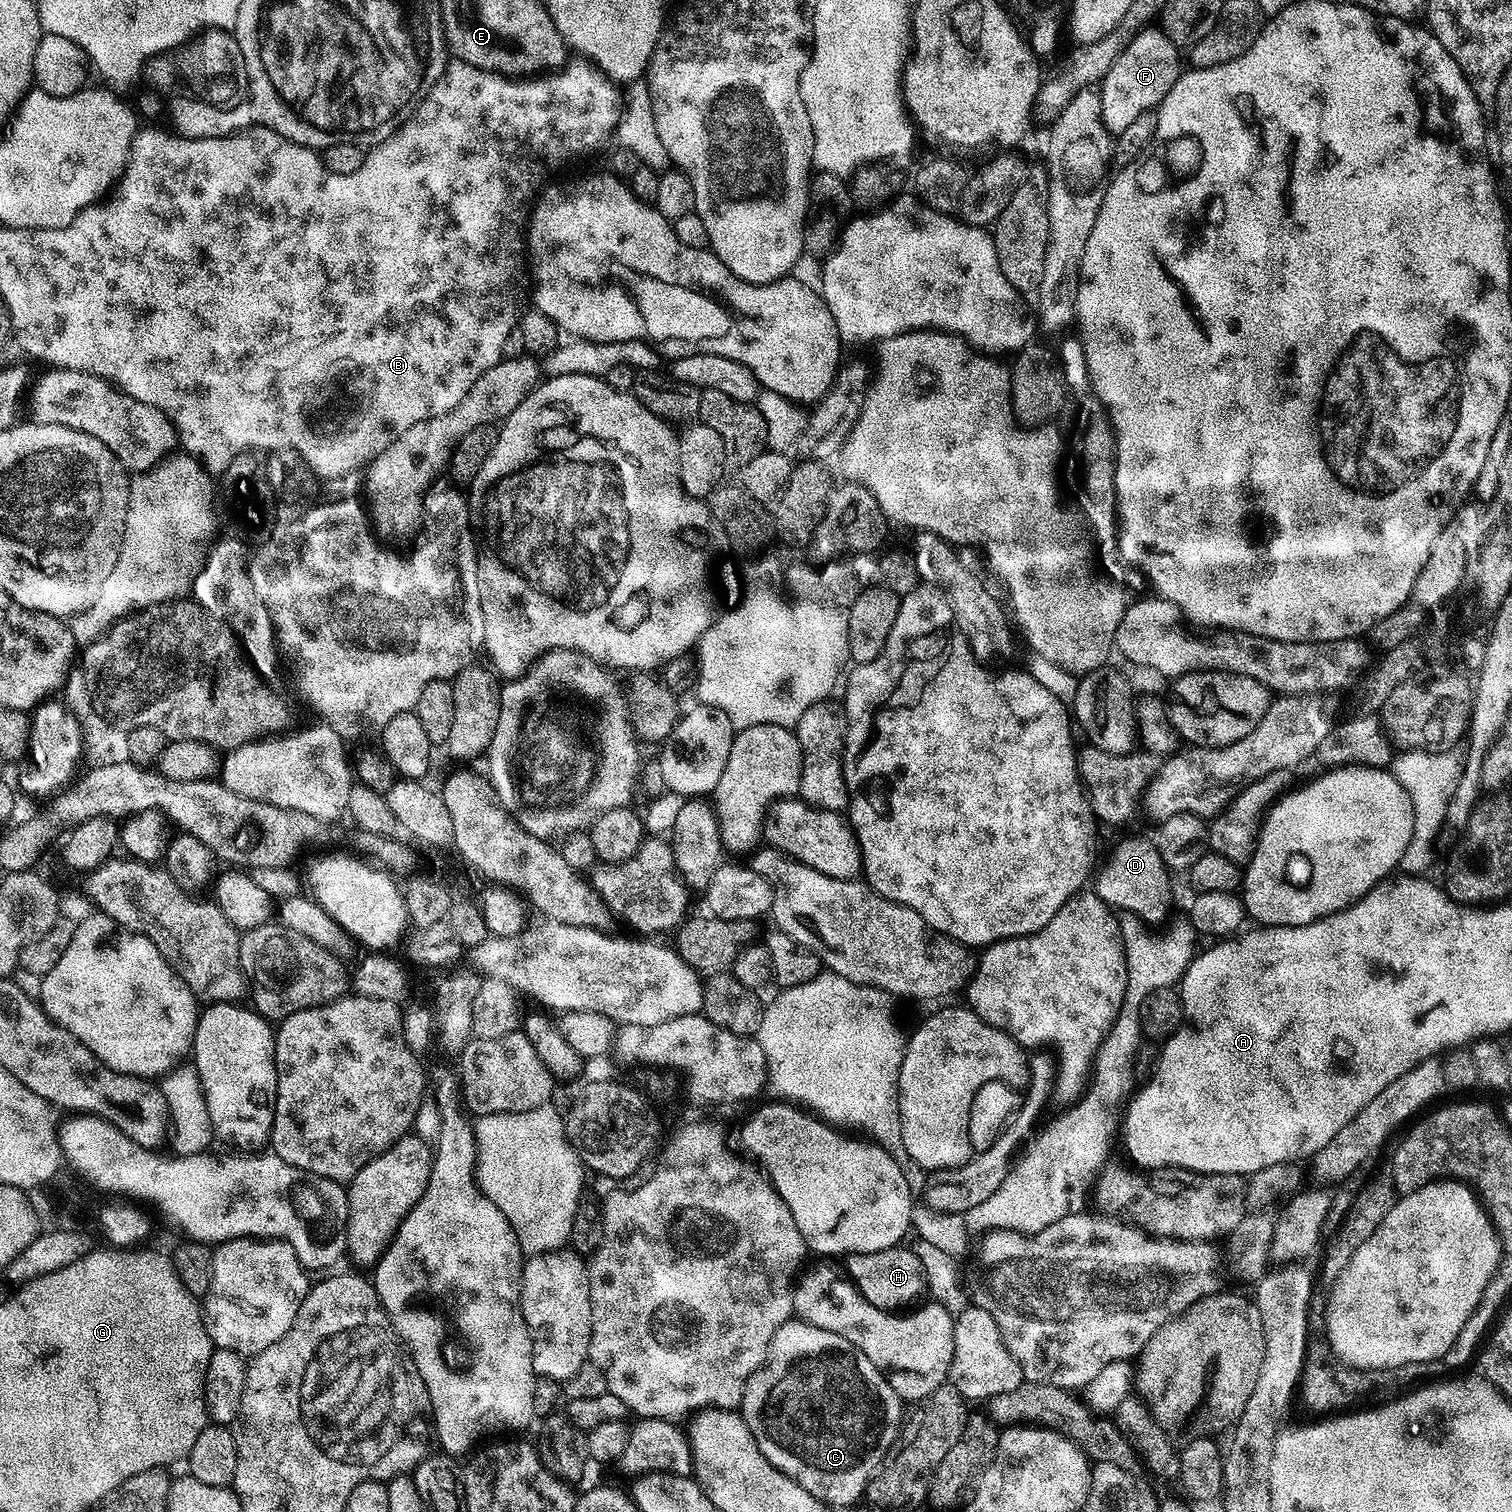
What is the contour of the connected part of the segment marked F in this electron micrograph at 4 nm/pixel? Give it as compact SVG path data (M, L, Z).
M1149 26L1144 28L1118 54L1114 66L1105 74L1098 85L1100 105L1102 106L1102 122L1109 132L1115 134L1126 130L1126 126L1134 123L1138 114L1150 112L1160 107L1160 103L1170 94L1170 86L1180 77L1181 49L1166 38L1166 34L1159 27Z

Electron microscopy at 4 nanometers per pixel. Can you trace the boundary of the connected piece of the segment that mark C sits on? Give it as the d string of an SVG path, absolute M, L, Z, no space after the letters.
M793 1318L778 1326L770 1342L768 1360L746 1382L742 1415L748 1423L750 1434L754 1434L754 1442L758 1442L758 1450L762 1450L762 1454L778 1471L789 1476L794 1482L798 1482L802 1490L814 1494L814 1498L818 1498L825 1506L832 1507L833 1504L836 1508L844 1508L847 1504L854 1503L856 1499L859 1501L863 1497L880 1463L895 1444L902 1427L902 1408L900 1412L900 1407L902 1407L900 1395L893 1390L884 1374L874 1366L874 1362L866 1358L866 1354L862 1354L850 1342L846 1342L846 1338L838 1338L838 1334L830 1330L818 1330L818 1326L810 1326L804 1320Z

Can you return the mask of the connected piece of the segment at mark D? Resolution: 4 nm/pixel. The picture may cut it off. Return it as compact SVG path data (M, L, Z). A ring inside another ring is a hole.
M1132 836L1120 841L1111 852L1100 874L1097 873L1094 891L1113 909L1133 912L1145 923L1155 924L1165 916L1168 908L1168 876L1155 841Z

